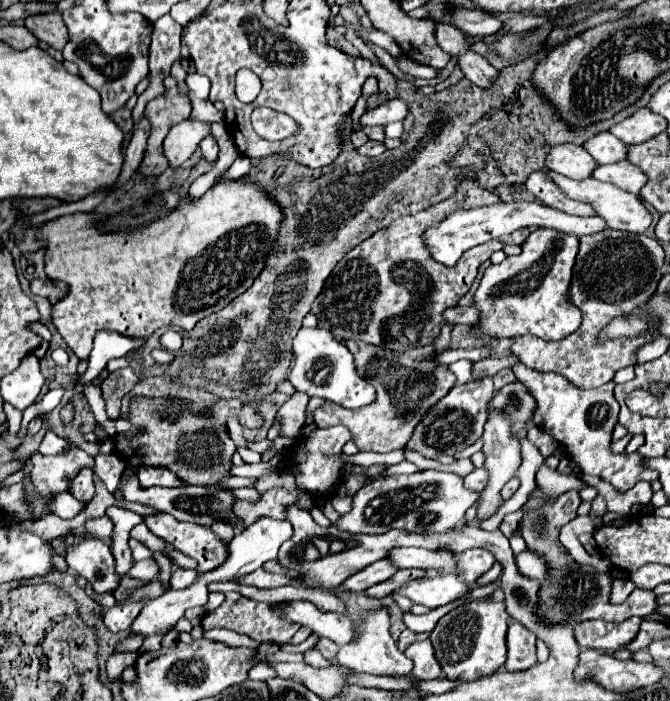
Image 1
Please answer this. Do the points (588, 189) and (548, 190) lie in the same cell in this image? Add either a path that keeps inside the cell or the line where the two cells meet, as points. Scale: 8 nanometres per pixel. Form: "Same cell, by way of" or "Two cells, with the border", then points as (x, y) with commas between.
Two cells, with the border (546, 171), (549, 178), (559, 188), (562, 188), (562, 191), (569, 198), (590, 204), (593, 210), (595, 210), (596, 215)

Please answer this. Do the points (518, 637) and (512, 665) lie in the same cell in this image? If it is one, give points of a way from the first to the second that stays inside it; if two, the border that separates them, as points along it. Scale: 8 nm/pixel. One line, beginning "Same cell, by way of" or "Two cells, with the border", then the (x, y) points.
Same cell, by way of (515, 651)

